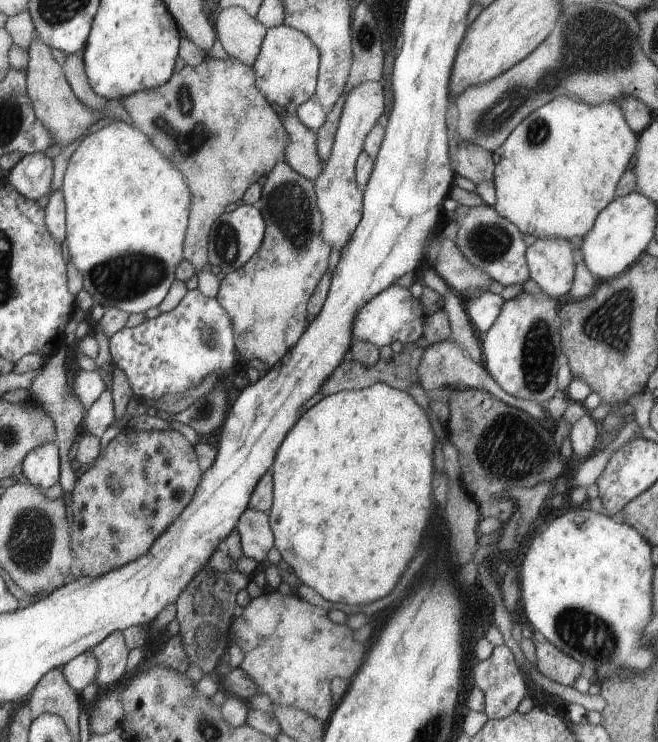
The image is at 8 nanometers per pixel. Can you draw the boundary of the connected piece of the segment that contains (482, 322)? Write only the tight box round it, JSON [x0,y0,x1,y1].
[465,291,504,335]

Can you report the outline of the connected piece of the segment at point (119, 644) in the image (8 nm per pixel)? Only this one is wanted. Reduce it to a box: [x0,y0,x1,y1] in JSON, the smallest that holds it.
[93,631,130,689]

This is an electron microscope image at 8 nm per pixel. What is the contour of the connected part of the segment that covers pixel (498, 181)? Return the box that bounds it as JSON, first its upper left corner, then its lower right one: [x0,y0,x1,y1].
[492,95,640,242]

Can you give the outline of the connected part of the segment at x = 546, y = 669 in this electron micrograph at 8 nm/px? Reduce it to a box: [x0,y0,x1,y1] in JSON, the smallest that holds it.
[534,635,582,687]

